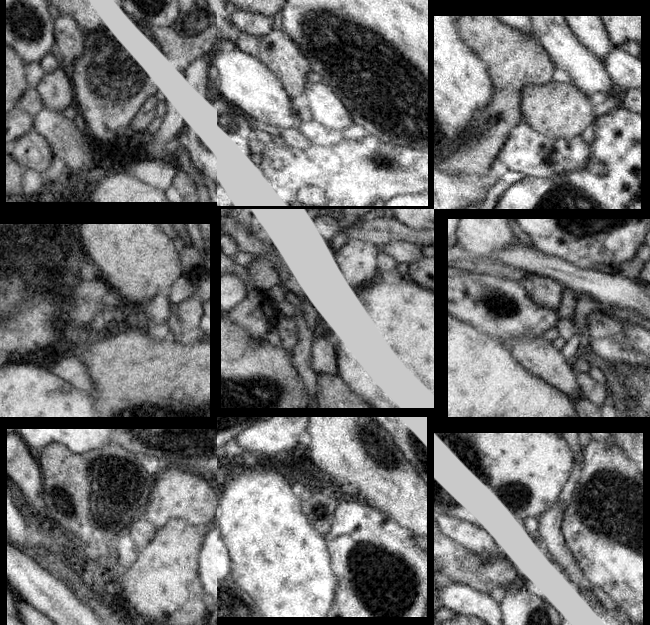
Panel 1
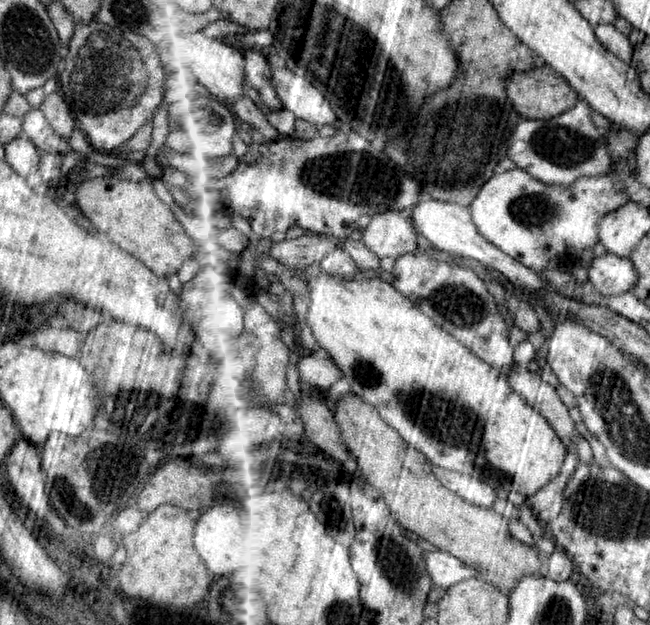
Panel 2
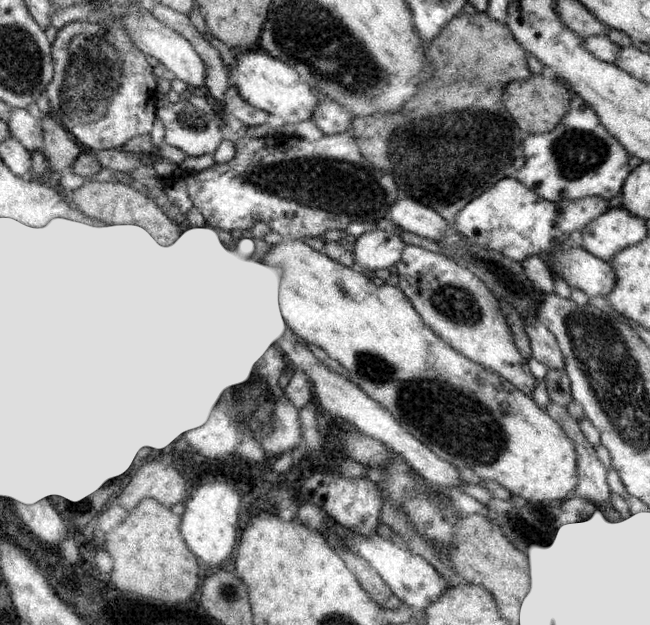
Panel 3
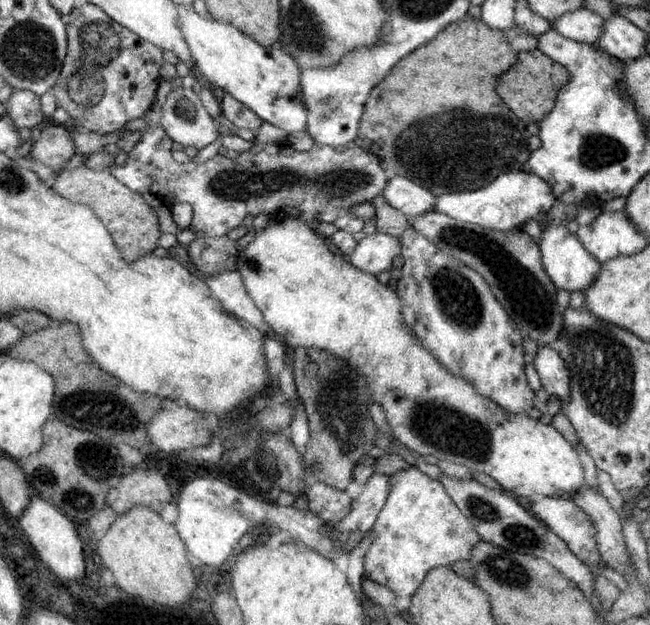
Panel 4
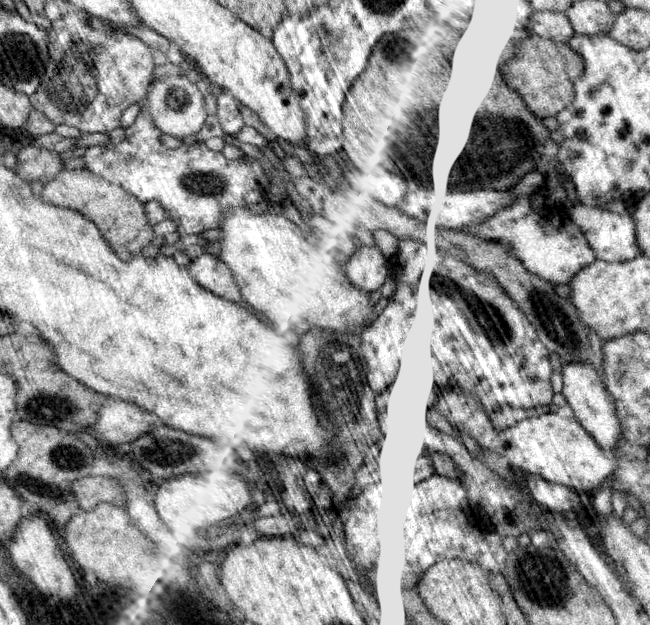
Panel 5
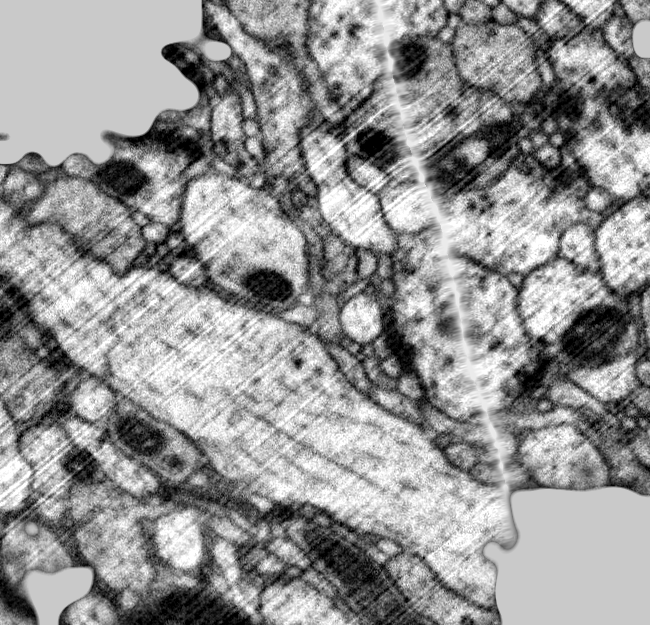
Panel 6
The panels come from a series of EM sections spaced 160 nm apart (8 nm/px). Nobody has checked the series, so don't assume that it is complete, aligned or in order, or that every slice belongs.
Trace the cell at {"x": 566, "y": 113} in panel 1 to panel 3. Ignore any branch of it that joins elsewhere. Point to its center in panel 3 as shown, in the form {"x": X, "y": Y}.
{"x": 538, "y": 105}

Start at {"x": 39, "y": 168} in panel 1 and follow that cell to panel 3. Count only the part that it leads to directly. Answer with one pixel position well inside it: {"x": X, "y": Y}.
{"x": 17, "y": 156}

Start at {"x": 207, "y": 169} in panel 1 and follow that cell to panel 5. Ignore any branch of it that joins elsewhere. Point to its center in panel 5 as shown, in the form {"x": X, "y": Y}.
{"x": 177, "y": 107}

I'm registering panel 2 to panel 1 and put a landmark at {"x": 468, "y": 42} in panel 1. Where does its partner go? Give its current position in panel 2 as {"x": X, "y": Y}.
{"x": 466, "y": 30}

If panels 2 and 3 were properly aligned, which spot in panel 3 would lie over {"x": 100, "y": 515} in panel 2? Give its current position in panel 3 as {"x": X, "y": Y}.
{"x": 97, "y": 510}

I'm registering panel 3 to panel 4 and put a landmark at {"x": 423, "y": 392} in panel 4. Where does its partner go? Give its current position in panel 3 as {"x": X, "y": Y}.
{"x": 432, "y": 386}

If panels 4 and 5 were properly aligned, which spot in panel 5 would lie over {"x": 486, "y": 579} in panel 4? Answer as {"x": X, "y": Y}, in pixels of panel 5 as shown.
{"x": 503, "y": 572}

